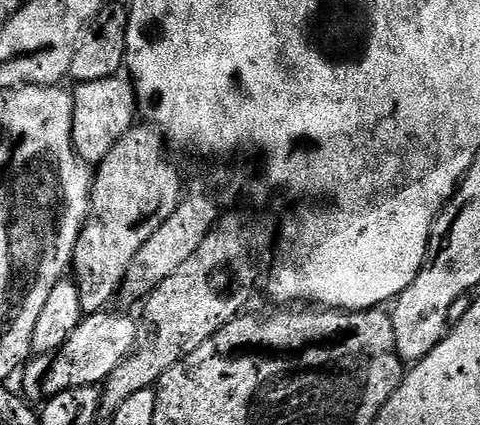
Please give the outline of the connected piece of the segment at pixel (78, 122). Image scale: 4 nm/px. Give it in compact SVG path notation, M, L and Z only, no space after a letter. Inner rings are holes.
M123 76L80 82L74 88L76 90L73 90L71 94L73 102L71 143L75 146L75 153L84 162L98 164L105 156L108 156L110 149L136 125L137 95L132 83Z

